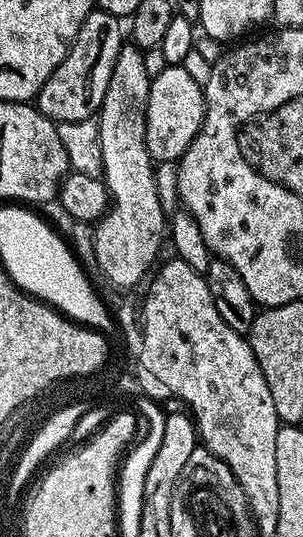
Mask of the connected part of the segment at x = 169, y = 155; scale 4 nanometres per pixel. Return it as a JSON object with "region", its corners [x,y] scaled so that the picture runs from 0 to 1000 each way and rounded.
{"region":[[[545,121],[535,134],[495,156],[495,179],[482,194],[482,276],[505,304],[578,304],[607,289],[614,276],[653,253],[673,229],[673,162],[620,132],[617,121]]]}

